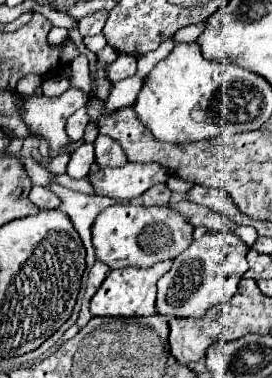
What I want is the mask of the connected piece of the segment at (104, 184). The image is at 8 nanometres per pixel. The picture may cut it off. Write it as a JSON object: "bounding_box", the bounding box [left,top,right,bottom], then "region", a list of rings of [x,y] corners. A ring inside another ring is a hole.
{"bounding_box":[89,162,169,200],"region":[[[127,162],[121,168],[103,168],[97,174],[89,176],[95,194],[133,200],[139,198],[145,190],[159,182],[167,182],[169,170],[157,162],[133,164]]]}

